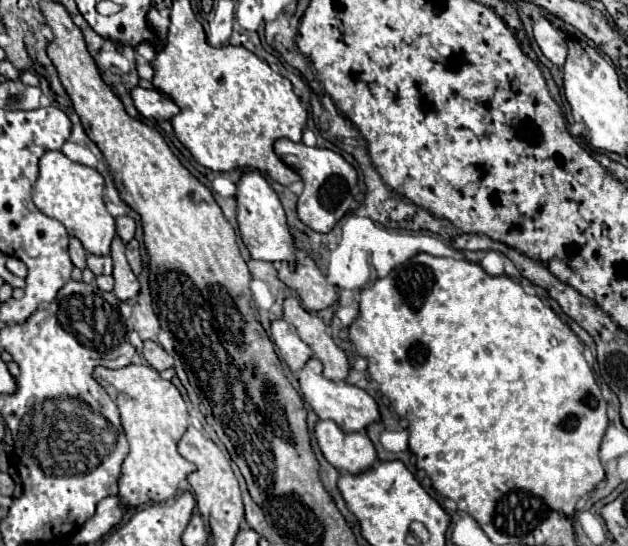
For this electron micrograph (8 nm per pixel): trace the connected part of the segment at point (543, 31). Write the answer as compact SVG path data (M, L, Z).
M546 18L534 22L534 38L542 50L542 54L554 62L558 68L564 68L566 56L568 56L568 46L566 38L562 36L560 30L556 30Z

